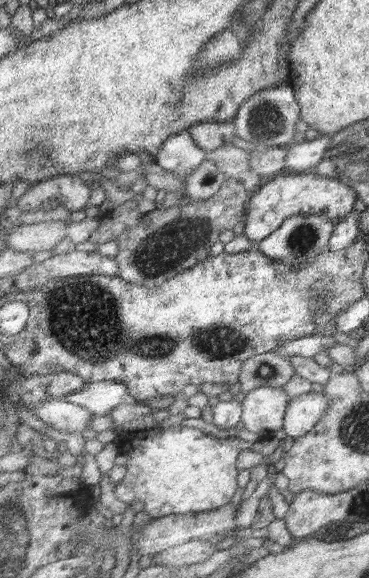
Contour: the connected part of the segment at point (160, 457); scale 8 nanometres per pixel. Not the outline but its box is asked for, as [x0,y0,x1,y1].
[116,425,258,519]

